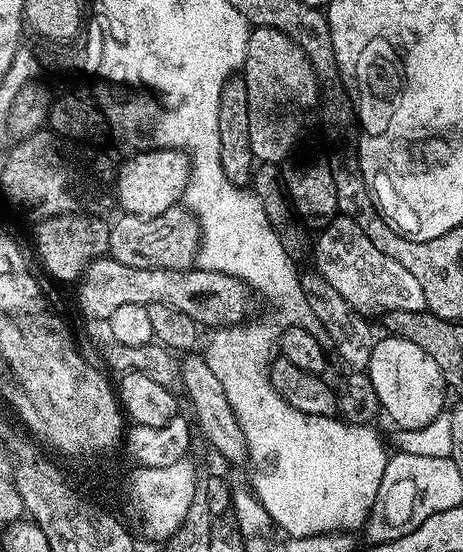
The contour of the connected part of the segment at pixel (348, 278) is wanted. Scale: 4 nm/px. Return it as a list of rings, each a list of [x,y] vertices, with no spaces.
[[[337,215],[328,225],[325,225],[319,233],[319,240],[314,244],[314,256],[316,252],[317,273],[323,277],[327,284],[336,292],[344,303],[354,309],[359,315],[371,316],[370,314],[383,315],[390,311],[422,311],[427,309],[425,294],[419,281],[414,274],[407,270],[397,259],[389,258],[382,250],[374,246],[374,242],[363,233],[349,216]]]

